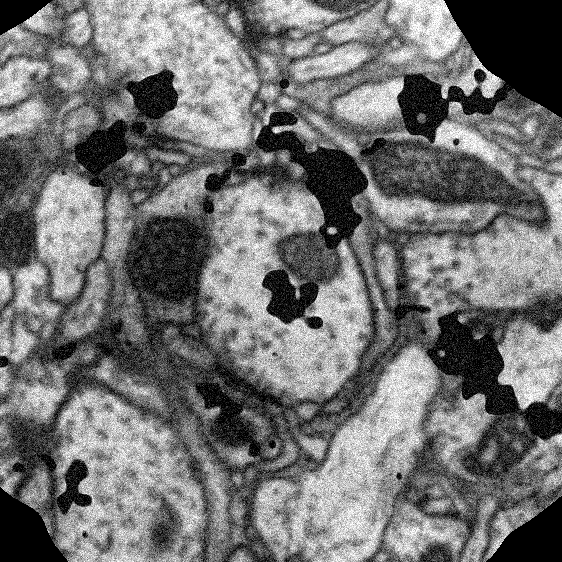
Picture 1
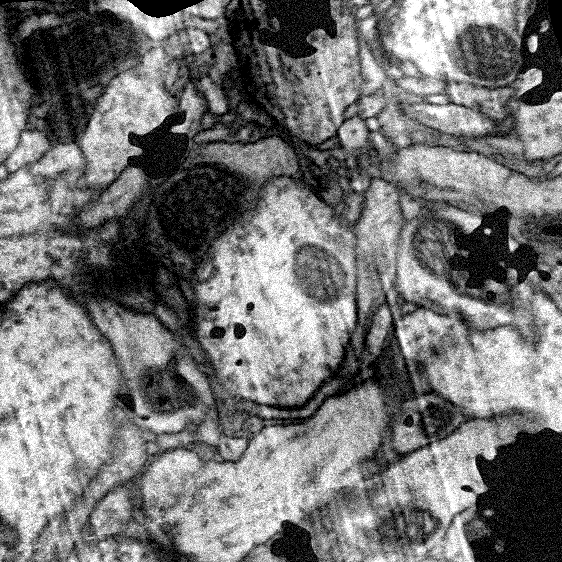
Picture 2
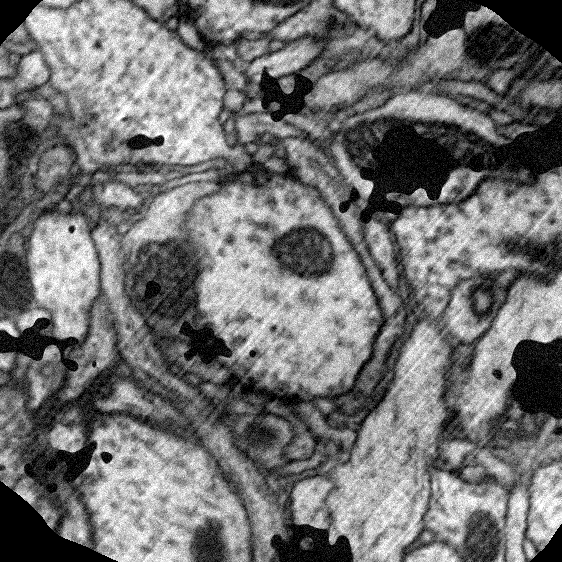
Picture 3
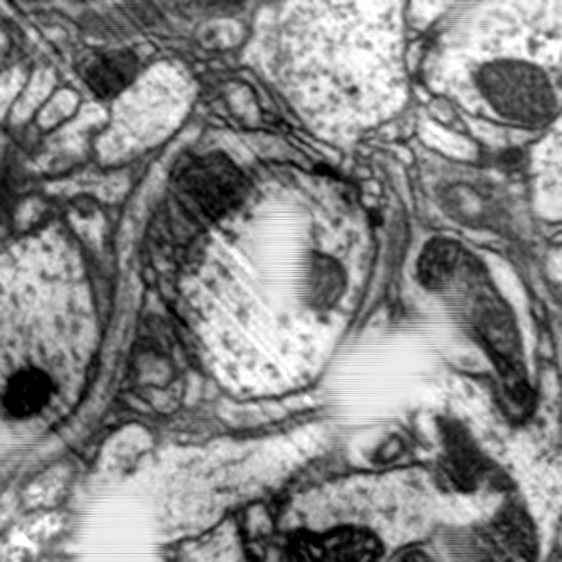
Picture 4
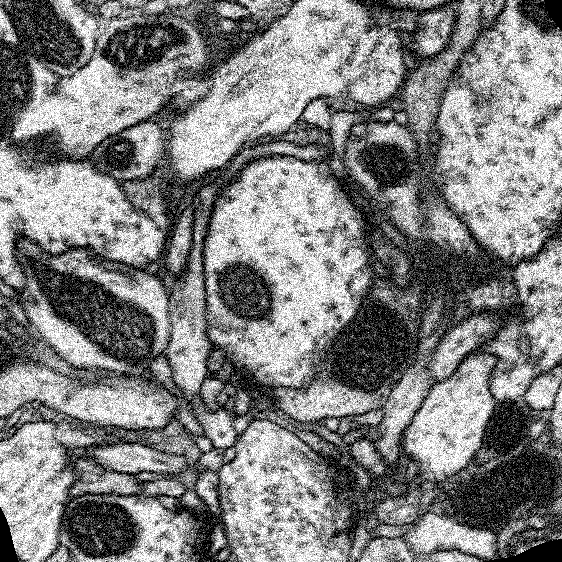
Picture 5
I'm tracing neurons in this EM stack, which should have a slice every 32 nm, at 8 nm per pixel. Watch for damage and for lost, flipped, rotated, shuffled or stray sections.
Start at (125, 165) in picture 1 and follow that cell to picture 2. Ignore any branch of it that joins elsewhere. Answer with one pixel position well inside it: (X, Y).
(217, 101)

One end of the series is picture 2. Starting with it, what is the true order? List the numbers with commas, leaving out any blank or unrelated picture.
2, 5, 1, 3, 4

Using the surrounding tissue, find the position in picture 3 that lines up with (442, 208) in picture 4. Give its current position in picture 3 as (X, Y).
(326, 110)

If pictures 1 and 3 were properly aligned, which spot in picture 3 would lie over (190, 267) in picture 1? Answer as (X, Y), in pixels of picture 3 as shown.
(189, 283)

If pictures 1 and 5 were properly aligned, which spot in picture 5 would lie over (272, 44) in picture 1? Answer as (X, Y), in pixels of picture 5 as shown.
(193, 501)

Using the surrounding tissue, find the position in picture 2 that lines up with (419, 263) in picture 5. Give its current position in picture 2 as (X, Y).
(142, 287)

